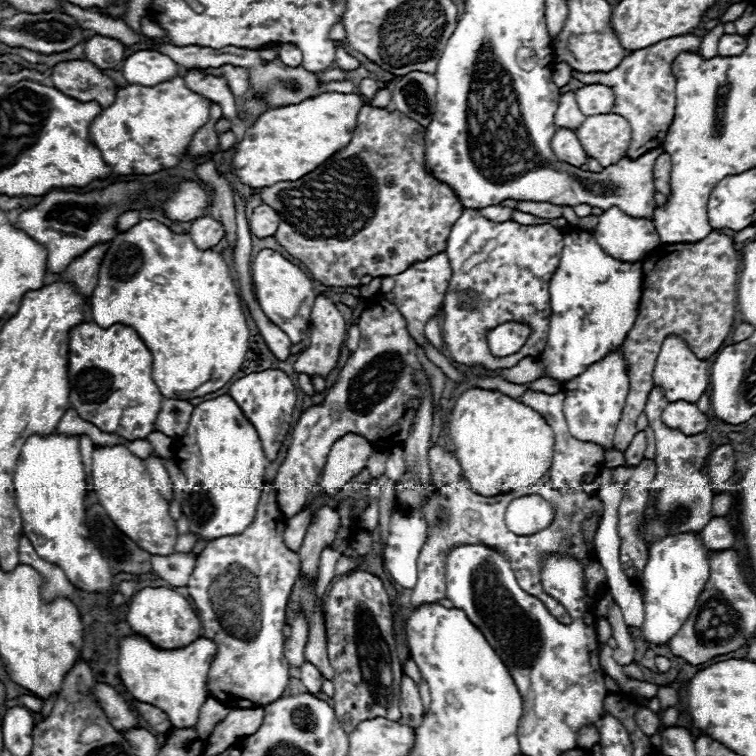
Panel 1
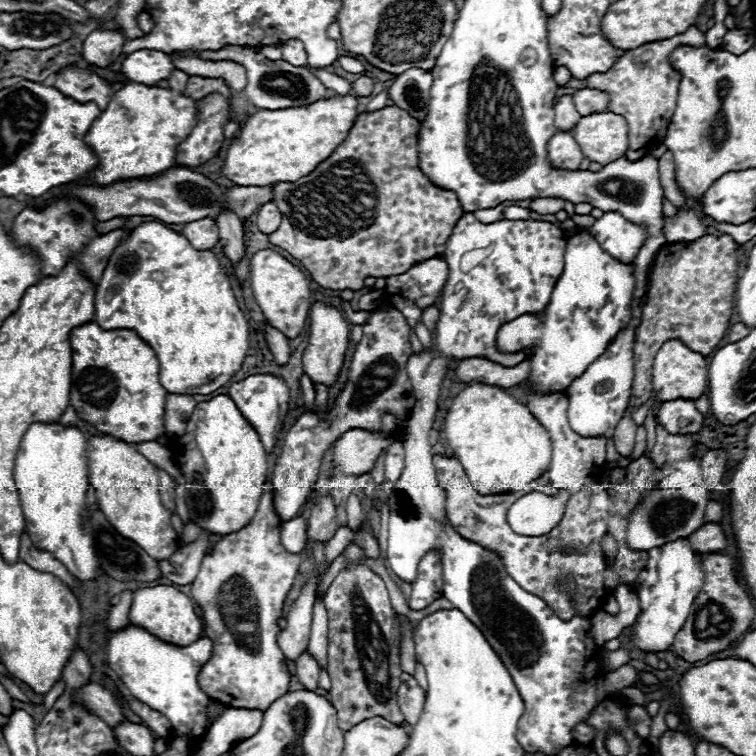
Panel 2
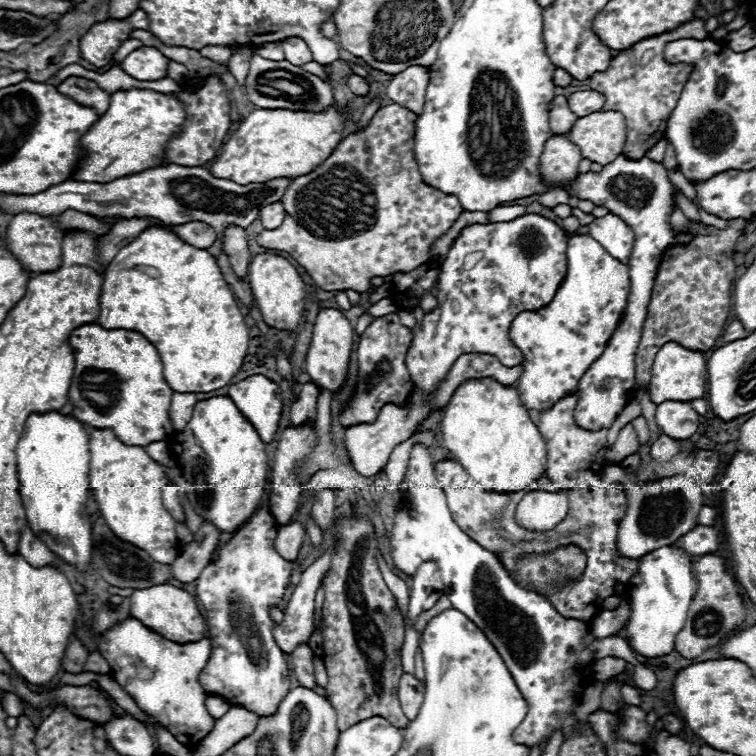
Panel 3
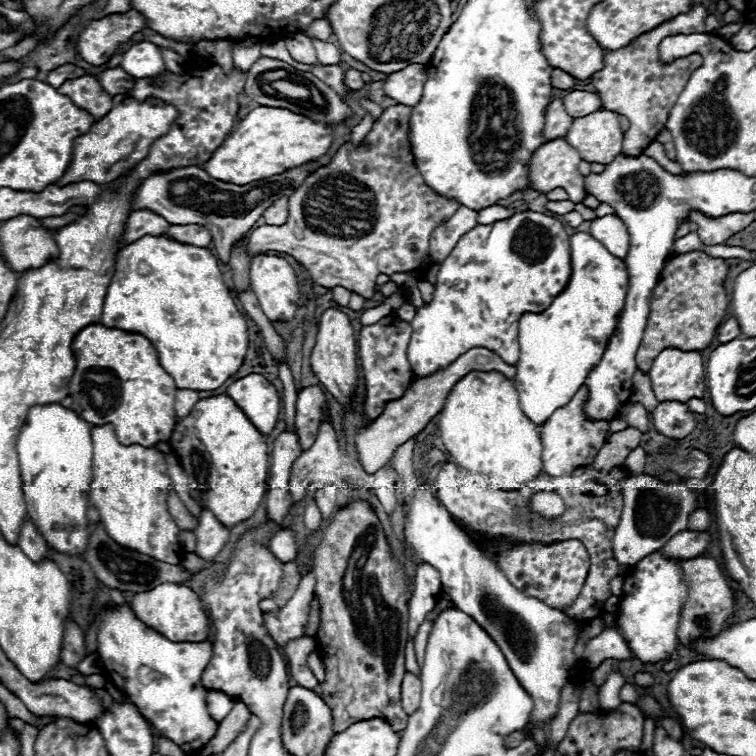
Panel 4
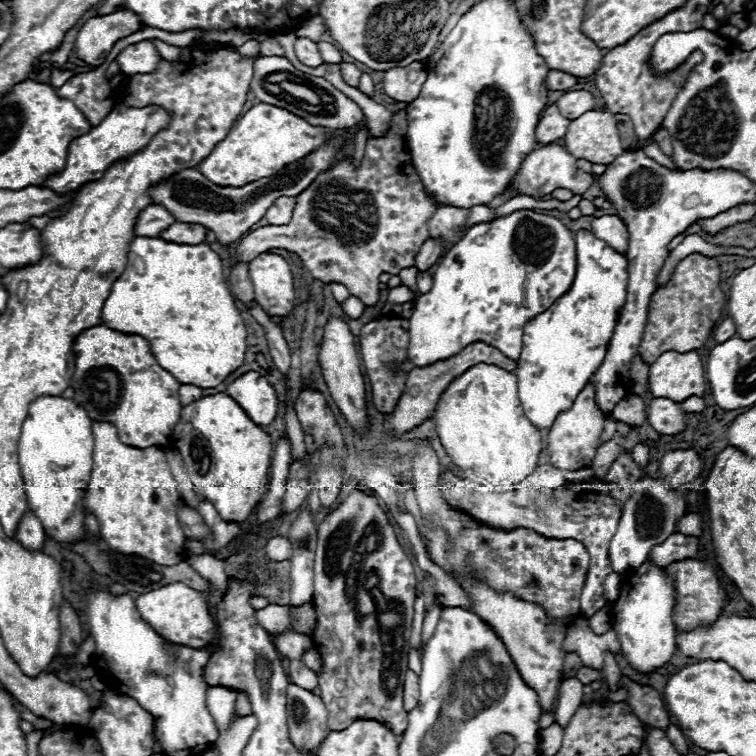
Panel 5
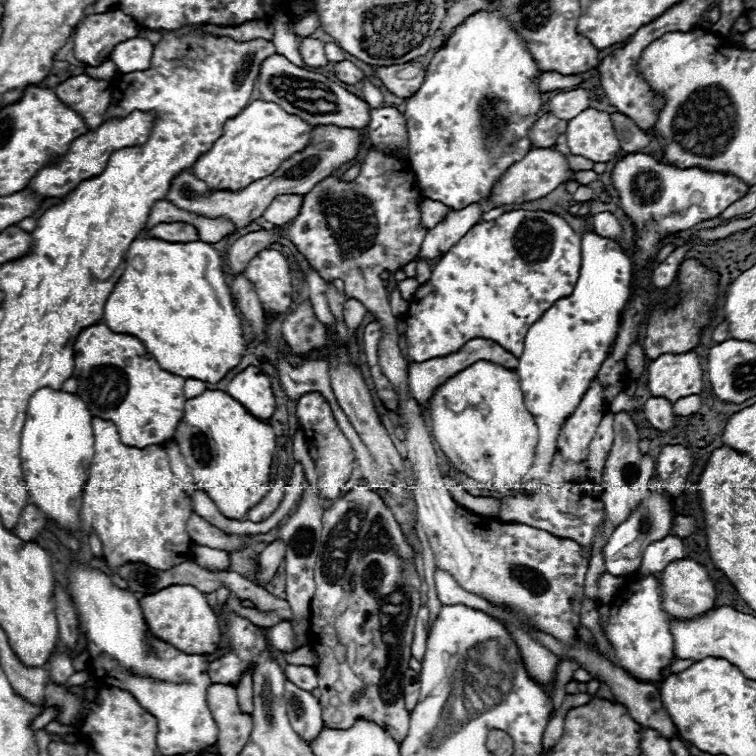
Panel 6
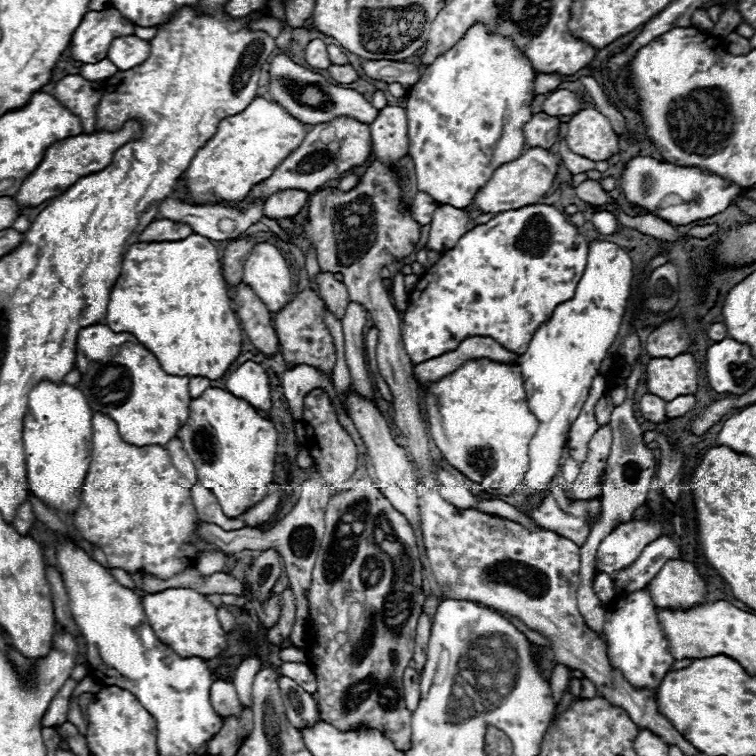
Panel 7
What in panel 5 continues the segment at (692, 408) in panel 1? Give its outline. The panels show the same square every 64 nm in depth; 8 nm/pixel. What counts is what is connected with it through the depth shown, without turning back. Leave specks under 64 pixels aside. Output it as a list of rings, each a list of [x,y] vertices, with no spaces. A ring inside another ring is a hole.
[[[654,398],[646,406],[646,416],[650,426],[658,434],[674,436],[686,430],[686,412],[680,408],[678,402],[668,400],[668,398]]]

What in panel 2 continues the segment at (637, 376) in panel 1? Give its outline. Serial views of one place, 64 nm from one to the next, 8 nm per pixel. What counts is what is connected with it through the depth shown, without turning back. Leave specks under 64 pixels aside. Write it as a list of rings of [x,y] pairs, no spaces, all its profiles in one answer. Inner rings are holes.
[[[706,234],[696,242],[664,244],[658,250],[648,272],[646,302],[642,306],[640,324],[634,334],[634,380],[628,410],[614,430],[618,454],[630,456],[634,448],[636,424],[632,420],[632,408],[640,408],[652,396],[652,364],[660,346],[666,340],[680,340],[690,350],[708,356],[726,336],[730,318],[734,314],[734,292],[738,280],[736,248],[738,244],[728,234]]]

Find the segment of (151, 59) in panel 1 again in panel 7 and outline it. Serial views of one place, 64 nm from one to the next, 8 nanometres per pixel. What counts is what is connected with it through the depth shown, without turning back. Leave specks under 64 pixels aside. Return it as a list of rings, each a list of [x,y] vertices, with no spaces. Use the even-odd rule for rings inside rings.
[[[126,36],[122,40],[114,40],[110,44],[108,60],[118,68],[118,70],[130,70],[140,64],[144,64],[150,56],[150,44],[138,36]]]

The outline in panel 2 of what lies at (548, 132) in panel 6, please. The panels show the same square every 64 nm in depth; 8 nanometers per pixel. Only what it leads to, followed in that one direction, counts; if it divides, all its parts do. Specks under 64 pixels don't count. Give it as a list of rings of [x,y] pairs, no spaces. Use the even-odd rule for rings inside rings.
[[[560,96],[554,104],[554,126],[558,130],[572,130],[582,116],[578,114],[572,96]]]

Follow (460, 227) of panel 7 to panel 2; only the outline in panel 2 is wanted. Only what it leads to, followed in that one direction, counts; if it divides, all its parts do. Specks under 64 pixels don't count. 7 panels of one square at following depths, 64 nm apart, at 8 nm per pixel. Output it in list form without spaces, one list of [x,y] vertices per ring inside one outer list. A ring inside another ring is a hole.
[[[508,206],[504,210],[504,218],[508,218],[508,220],[530,220],[530,210],[520,208],[520,206]]]

